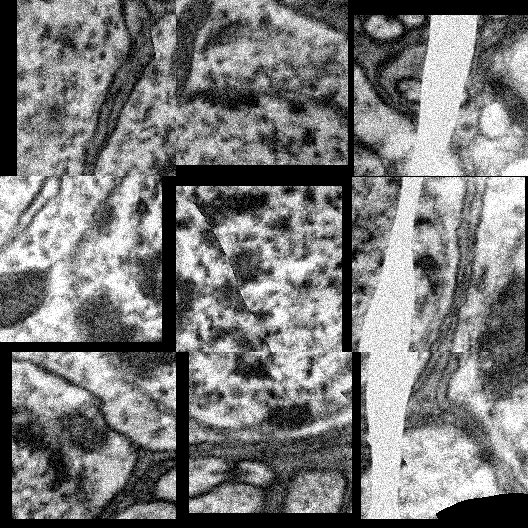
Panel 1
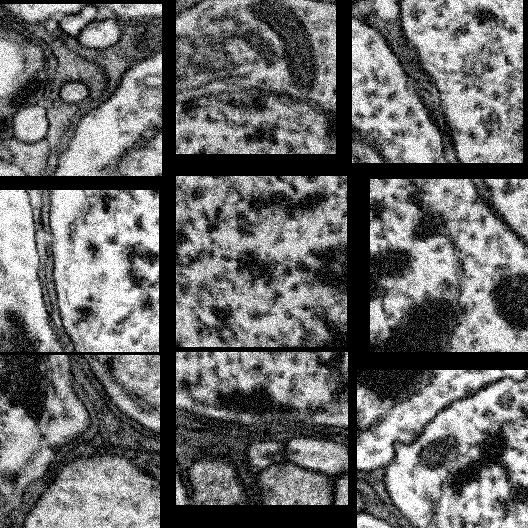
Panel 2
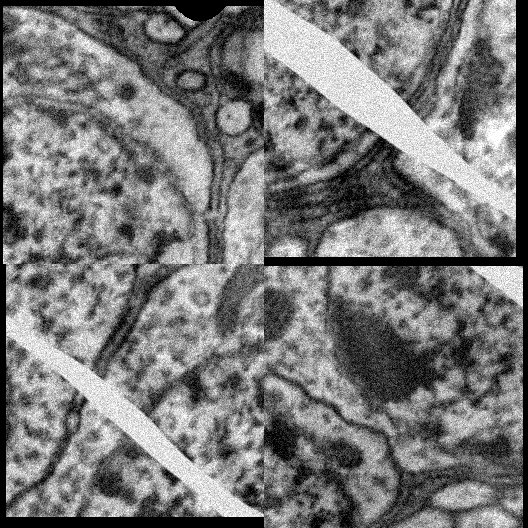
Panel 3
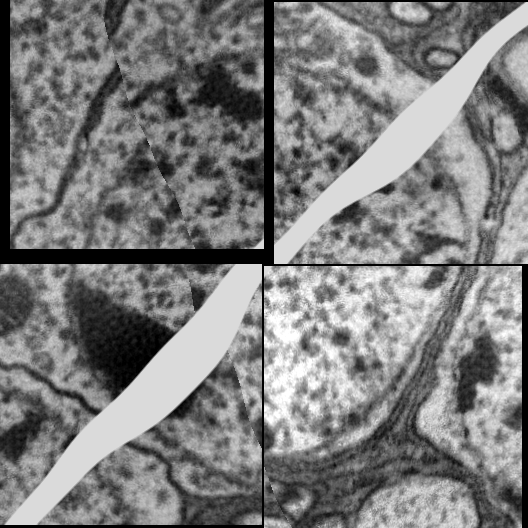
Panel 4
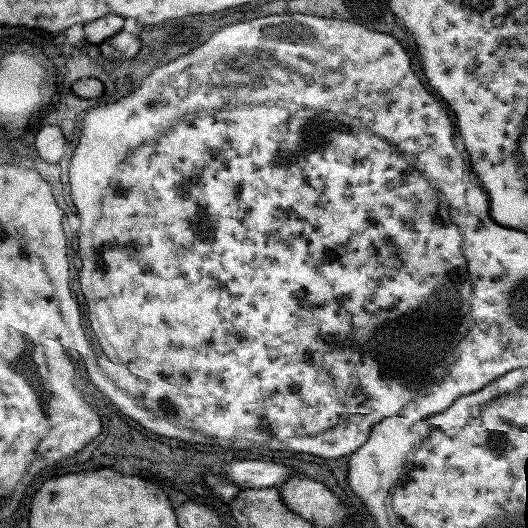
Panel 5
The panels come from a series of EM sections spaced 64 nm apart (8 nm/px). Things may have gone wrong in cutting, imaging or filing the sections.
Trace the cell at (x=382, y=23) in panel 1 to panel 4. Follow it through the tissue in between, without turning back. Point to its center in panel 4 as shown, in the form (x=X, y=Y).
(x=406, y=9)

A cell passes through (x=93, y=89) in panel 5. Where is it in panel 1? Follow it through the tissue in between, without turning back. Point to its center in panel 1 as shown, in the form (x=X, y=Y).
(x=414, y=91)

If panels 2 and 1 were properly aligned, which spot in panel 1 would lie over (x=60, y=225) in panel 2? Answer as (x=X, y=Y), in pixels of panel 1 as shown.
(x=456, y=200)

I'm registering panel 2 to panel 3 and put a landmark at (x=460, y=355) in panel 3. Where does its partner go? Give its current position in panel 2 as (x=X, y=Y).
(x=309, y=332)

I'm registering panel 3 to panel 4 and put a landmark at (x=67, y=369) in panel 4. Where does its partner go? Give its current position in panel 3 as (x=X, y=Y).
(x=322, y=377)

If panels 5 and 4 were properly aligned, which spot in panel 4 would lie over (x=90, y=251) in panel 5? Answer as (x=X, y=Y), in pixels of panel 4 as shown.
(x=472, y=247)

